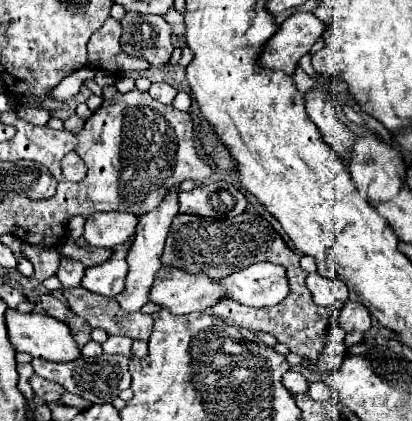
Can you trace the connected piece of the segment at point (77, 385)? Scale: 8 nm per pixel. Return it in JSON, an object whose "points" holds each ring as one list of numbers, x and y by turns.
{"points":[[102,354,98,358,84,358,80,356,74,362,46,362,40,358,32,360,34,372,42,378,48,378,52,382,58,382,60,386,64,386,64,390,82,396,84,400,92,402,92,404,106,404,112,402,114,398,118,398,118,394,126,388,130,388,130,374,128,374,128,360,126,356,110,356,110,354]]}

